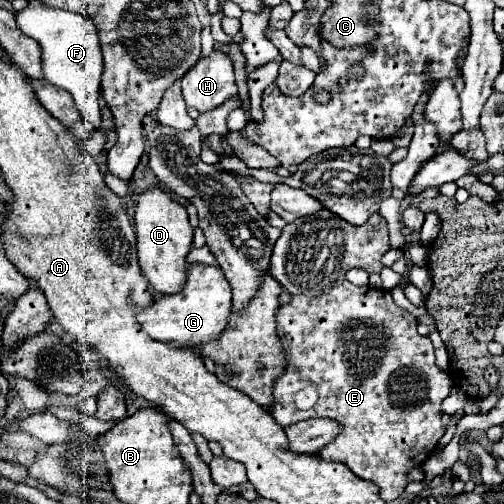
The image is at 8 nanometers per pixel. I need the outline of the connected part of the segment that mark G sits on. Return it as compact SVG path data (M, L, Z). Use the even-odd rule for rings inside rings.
M190 264L188 282L182 292L172 296L156 296L154 304L138 312L138 320L148 336L176 344L176 348L198 348L200 344L220 338L220 332L228 328L228 316L232 314L232 288L224 272L216 266Z

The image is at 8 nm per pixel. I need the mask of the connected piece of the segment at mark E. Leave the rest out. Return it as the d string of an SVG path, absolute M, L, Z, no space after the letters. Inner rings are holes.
M344 280L344 284L332 288L330 292L320 294L318 298L294 296L290 304L278 308L278 312L276 312L276 324L278 324L278 336L282 340L282 348L284 348L288 366L286 366L286 374L274 386L274 406L272 406L274 420L280 426L288 426L288 424L294 424L294 422L300 422L300 420L308 420L308 418L334 418L342 426L342 430L338 432L338 436L328 446L322 448L322 456L320 458L324 458L328 462L342 462L342 464L346 464L358 478L370 480L370 482L378 484L380 486L380 496L386 502L396 500L404 492L404 488L408 484L408 472L412 468L422 466L424 460L436 448L438 440L442 438L442 434L444 434L444 428L442 428L442 422L440 422L442 414L444 414L442 412L442 400L454 388L450 376L444 370L440 370L436 366L436 362L434 362L434 348L432 348L430 338L418 334L418 330L416 330L418 328L418 320L408 310L396 306L390 292L384 292L384 290L372 288L372 286L358 288L358 286L350 284L348 280Z

